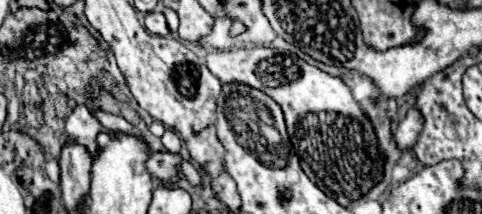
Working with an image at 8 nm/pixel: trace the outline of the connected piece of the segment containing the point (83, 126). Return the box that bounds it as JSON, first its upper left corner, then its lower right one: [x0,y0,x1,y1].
[64,106,110,158]

